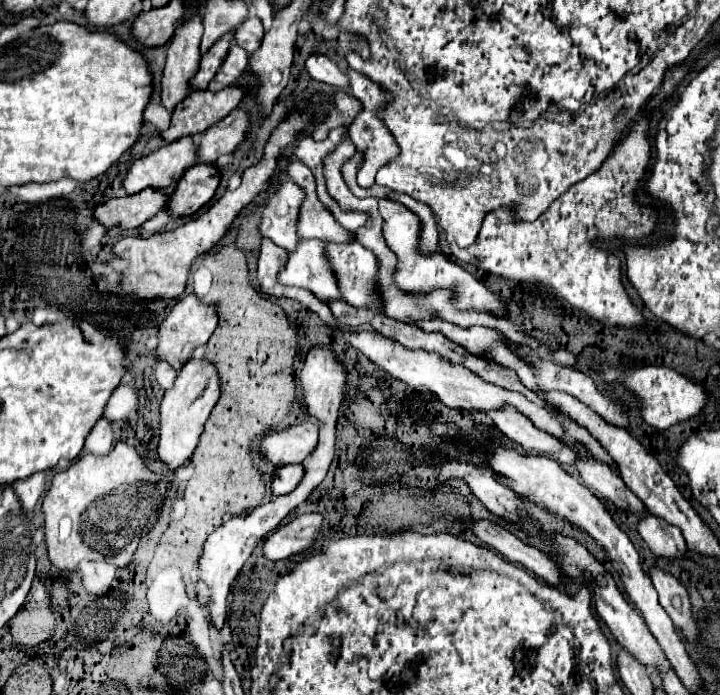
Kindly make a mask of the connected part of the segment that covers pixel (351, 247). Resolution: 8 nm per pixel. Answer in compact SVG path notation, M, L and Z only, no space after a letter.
M327 243L325 257L333 267L333 275L337 275L337 285L341 287L341 299L353 307L367 307L371 309L375 303L381 303L375 287L373 277L377 275L377 259L371 251L367 251L361 243Z

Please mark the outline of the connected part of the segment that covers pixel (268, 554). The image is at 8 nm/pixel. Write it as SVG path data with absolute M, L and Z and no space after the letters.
M307 513L297 515L287 525L275 529L263 543L263 557L269 561L287 559L291 555L301 553L303 549L311 547L323 523L323 515Z

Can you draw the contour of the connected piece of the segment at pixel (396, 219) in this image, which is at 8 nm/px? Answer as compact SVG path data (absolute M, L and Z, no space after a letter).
M387 199L379 201L379 211L381 211L381 217L383 217L385 243L397 255L393 283L403 293L425 295L425 293L431 293L435 289L447 289L447 291L451 291L453 305L459 311L485 311L485 313L491 313L495 317L507 317L505 303L495 293L491 293L483 283L479 283L471 273L467 273L465 269L461 269L459 265L455 265L453 261L449 261L441 253L433 253L433 255L421 255L419 253L417 241L419 241L421 225L419 225L419 219L417 219L415 213L405 209L401 203L393 203L393 201L387 201Z

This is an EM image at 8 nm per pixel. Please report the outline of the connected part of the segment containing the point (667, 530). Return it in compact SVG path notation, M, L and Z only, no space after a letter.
M643 515L637 523L637 531L655 557L675 559L683 557L687 549L681 531L675 525L665 523L665 519L657 519L655 515Z

